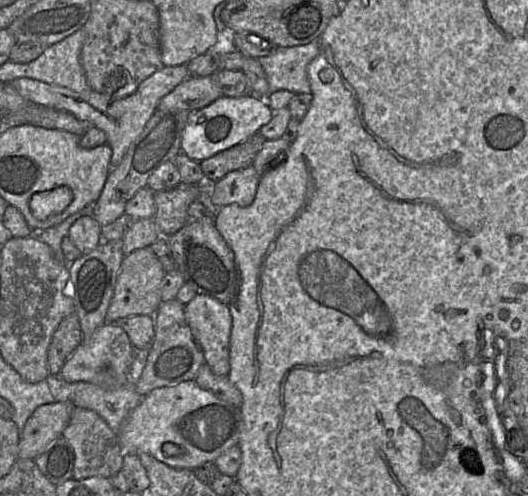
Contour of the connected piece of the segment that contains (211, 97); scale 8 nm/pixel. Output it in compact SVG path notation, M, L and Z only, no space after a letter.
M215 75L188 77L172 92L164 96L158 105L163 112L198 110L221 98L223 91Z

